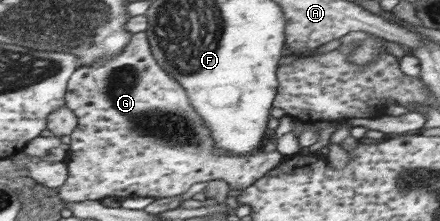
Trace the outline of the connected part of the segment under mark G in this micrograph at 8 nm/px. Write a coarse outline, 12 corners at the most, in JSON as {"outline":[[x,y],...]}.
{"outline":[[147,32],[82,66],[63,202],[245,190]]}

